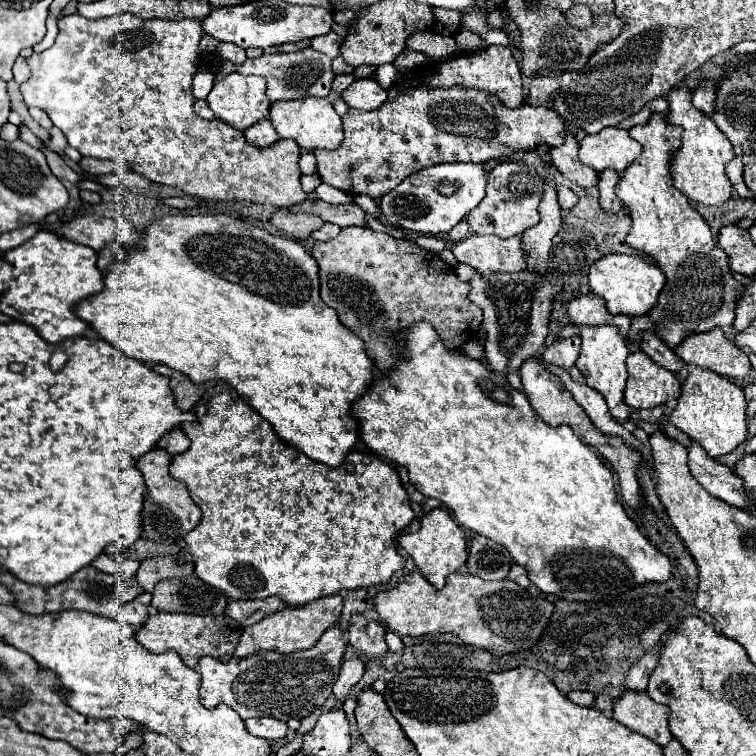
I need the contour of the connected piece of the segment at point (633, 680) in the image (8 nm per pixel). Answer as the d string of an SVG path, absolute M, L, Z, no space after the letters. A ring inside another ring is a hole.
M652 650L652 652L644 654L644 656L630 668L628 678L626 678L626 688L646 690L648 678L650 678L650 674L654 672L654 668L658 666L658 658L660 658L660 652L658 652L658 650Z

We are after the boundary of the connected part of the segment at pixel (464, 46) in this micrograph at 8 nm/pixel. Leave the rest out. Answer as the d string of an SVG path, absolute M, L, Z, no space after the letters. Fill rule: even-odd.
M458 30L456 36L454 36L456 44L460 50L466 50L466 52L472 52L472 50L480 50L484 48L484 44L480 44L480 36L476 36L474 32L468 32L468 30Z

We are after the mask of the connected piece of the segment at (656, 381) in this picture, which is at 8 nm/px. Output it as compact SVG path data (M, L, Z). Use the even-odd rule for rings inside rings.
M632 352L626 364L628 380L624 402L630 410L648 410L680 398L682 386L678 376L654 364L644 352Z

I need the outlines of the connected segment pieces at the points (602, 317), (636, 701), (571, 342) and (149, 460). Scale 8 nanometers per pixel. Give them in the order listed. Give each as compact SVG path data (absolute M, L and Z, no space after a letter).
M580 296L568 302L568 318L576 326L602 326L602 324L614 324L620 328L622 336L628 334L630 318L628 316L614 316L606 310L604 300L600 296Z
M626 690L618 700L614 700L614 720L630 728L632 732L644 734L646 738L666 746L672 740L668 730L670 708L656 704L646 692Z
M572 336L548 346L544 352L544 362L570 370L578 360L578 352L580 352L580 338Z
M152 448L136 462L136 468L142 472L144 484L148 488L148 496L144 498L142 510L142 534L150 540L160 540L164 544L180 544L182 538L200 522L202 512L192 502L186 486L168 474L168 464L170 454L164 448Z

